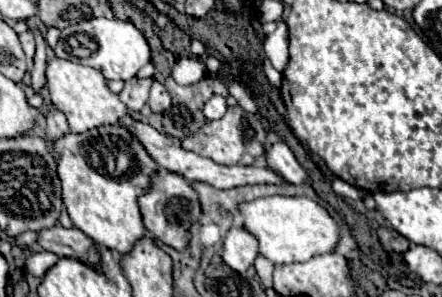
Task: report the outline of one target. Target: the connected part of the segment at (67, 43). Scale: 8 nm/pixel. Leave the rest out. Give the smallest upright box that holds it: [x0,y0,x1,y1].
[54,19,150,79]

